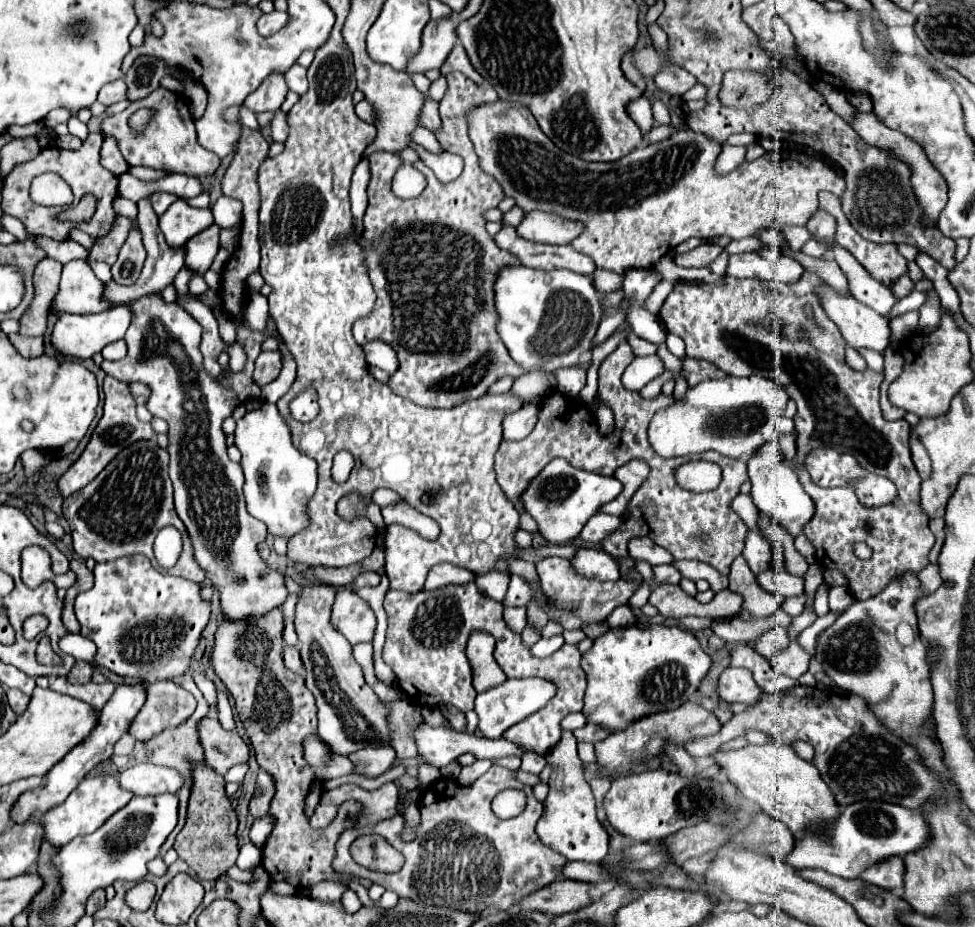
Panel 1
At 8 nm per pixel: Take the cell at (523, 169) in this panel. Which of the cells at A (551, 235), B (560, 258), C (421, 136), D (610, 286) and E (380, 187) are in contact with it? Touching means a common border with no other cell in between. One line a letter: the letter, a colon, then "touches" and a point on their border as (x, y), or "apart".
A: touches (564, 217)
B: touches (584, 253)
C: apart
D: touches (609, 270)
E: touches (474, 148)

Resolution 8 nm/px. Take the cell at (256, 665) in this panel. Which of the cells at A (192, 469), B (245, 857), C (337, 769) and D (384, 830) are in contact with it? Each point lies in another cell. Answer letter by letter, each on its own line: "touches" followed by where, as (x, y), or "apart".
A: touches (251, 616)
B: touches (261, 856)
C: touches (307, 759)
D: touches (334, 854)

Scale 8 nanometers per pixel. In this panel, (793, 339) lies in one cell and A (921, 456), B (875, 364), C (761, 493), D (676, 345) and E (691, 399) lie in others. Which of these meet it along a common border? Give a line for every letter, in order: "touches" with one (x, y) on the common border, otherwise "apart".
A: touches (911, 457)
B: touches (875, 371)
C: touches (807, 496)
D: touches (681, 338)
E: touches (764, 377)

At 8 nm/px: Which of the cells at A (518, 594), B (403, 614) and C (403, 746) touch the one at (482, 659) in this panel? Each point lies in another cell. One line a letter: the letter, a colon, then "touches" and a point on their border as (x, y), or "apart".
A: apart
B: touches (493, 656)
C: apart

